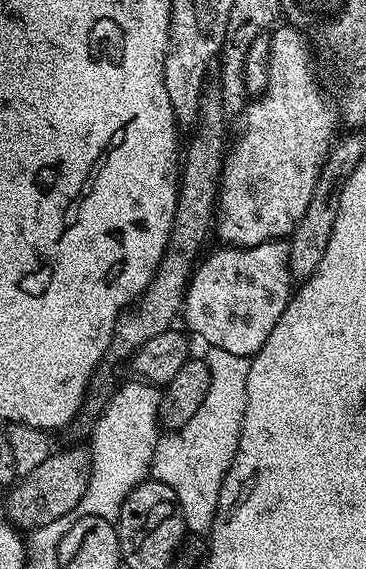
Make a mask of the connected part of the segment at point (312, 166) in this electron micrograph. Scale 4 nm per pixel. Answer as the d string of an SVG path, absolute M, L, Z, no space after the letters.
M298 27L278 28L270 33L267 88L263 95L254 97L243 109L243 129L235 144L233 140L223 162L217 219L213 228L216 233L219 231L219 236L223 239L220 241L227 246L252 248L267 240L290 237L297 222L301 222L301 214L305 214L305 206L309 206L309 198L313 198L313 186L317 186L323 163L337 136L335 123L338 125L341 120L336 105L332 101L330 104L323 97L323 92L315 81L315 68L311 65L311 52L307 49L308 41L304 33Z

